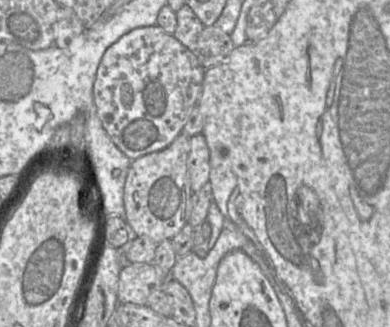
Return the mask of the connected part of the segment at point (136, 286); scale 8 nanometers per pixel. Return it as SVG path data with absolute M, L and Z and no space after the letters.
M130 263L129 265L122 267L119 274L117 291L119 303L146 305L150 294L157 289L162 289L162 286L168 277L170 276L163 275L154 263Z

